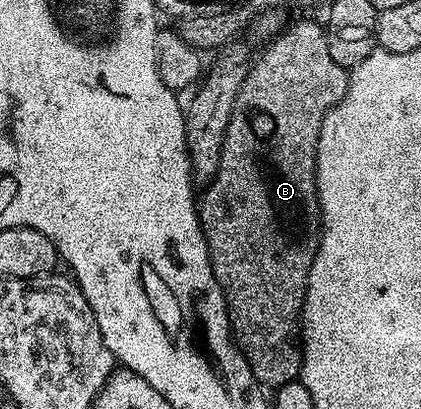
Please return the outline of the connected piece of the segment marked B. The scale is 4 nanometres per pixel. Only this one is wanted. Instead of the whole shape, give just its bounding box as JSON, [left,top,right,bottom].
[198,19,349,389]

